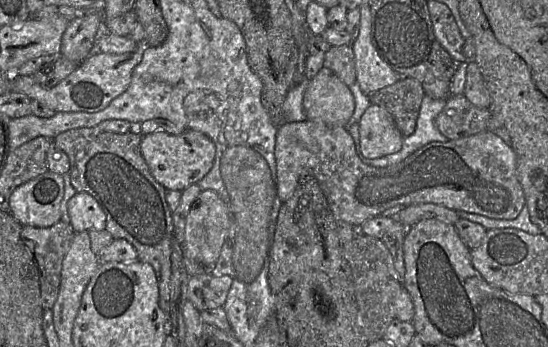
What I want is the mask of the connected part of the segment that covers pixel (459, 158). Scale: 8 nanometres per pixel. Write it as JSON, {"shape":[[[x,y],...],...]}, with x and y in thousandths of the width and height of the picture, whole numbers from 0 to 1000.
{"shape":[[[580,346],[515,354],[505,380],[502,458],[507,565],[518,585],[555,510],[573,510],[597,576],[613,637],[661,648],[677,625],[724,594],[790,585],[830,608],[872,617],[898,631],[940,631],[960,591],[943,504],[943,452],[932,421],[896,378],[812,409],[785,409],[735,464],[703,484],[664,473],[650,441],[635,369],[604,363]]]}

